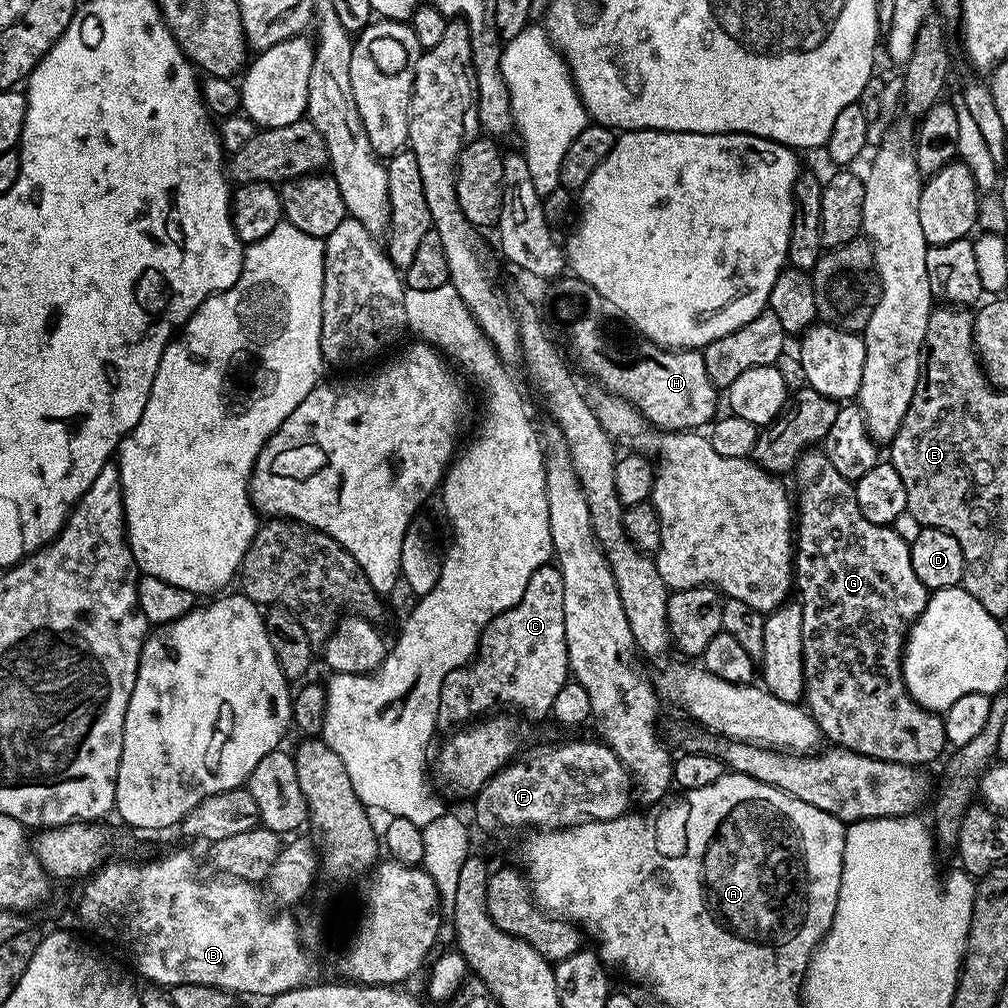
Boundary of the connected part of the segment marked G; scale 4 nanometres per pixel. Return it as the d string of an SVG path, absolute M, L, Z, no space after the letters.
M809 450L801 456L794 469L794 477L800 483L800 500L798 496L798 537L794 542L794 588L800 596L798 603L802 606L802 654L804 655L804 694L807 711L812 713L814 722L820 728L820 735L835 747L845 748L858 754L866 754L870 758L878 758L886 762L925 766L940 755L945 755L944 717L939 712L931 712L923 708L908 692L904 684L904 665L902 653L904 641L908 639L908 629L922 614L930 595L930 589L914 574L914 562L909 541L901 538L895 527L887 524L875 524L858 510L856 485L851 480L842 478L834 466L824 457L823 451Z

